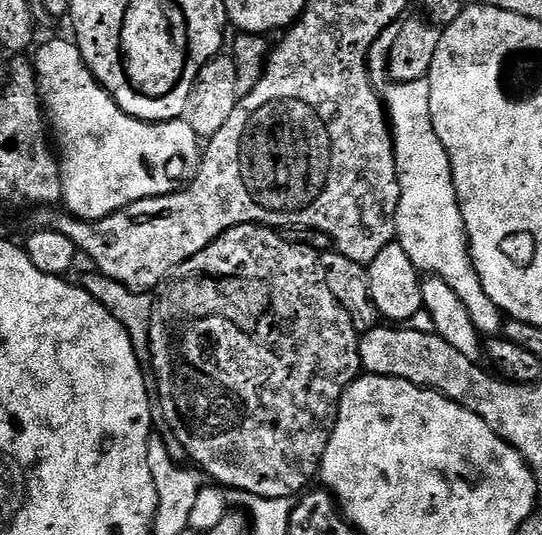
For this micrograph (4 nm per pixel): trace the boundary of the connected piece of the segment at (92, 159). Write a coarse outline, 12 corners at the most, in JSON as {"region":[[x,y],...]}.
{"region":[[71,37],[35,47],[63,209],[97,222],[175,194],[183,120],[122,112]]}

